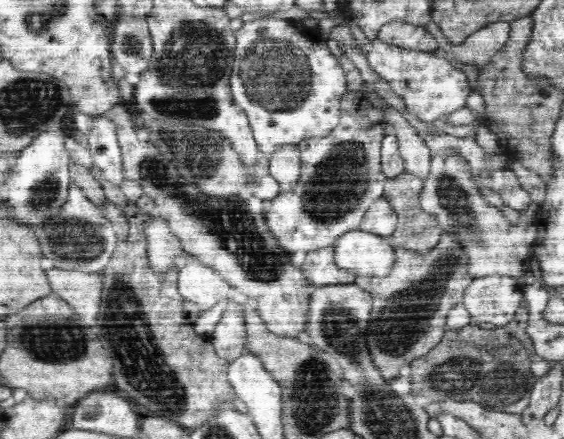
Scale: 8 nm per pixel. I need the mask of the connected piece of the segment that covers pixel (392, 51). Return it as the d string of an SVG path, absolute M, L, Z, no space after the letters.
M373 40L361 48L366 52L369 65L377 75L388 81L391 89L403 99L407 112L411 112L421 121L437 122L441 115L448 116L449 113L465 107L469 93L474 91L461 69L456 69L449 61L434 57L429 52L402 49L379 40Z

